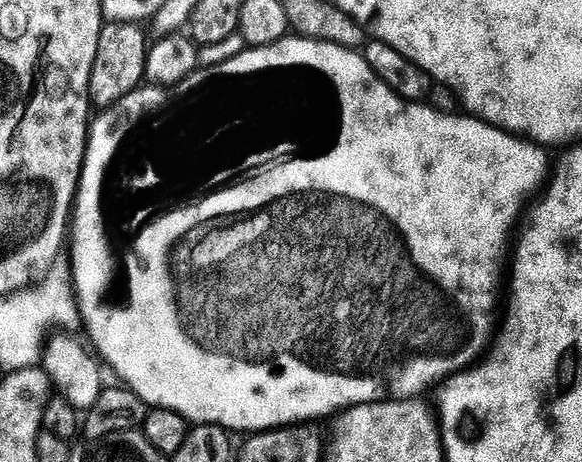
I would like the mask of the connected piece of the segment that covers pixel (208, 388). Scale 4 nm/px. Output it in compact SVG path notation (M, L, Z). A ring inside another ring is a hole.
M287 35L271 45L248 47L240 55L228 59L228 63L199 67L177 85L169 86L165 92L153 84L143 84L117 105L103 108L99 113L102 114L99 117L97 114L93 118L88 134L86 161L82 165L82 178L78 184L78 196L72 210L72 236L68 241L71 265L69 268L72 270L72 284L81 324L86 324L86 329L90 332L90 341L98 348L97 356L103 362L106 360L126 380L123 382L128 388L146 401L147 406L171 409L191 423L218 425L221 429L233 431L235 434L264 433L308 423L312 421L312 417L326 417L329 413L338 415L347 409L353 409L356 405L373 405L387 399L410 399L420 395L418 393L422 392L426 385L432 382L435 384L459 372L466 363L462 361L470 357L469 351L462 345L472 344L474 337L480 336L482 328L486 325L486 312L490 309L486 301L493 299L494 288L498 285L498 260L502 257L502 248L506 245L510 224L517 219L518 208L521 207L526 193L532 192L538 184L543 184L542 172L546 169L547 150L543 146L515 134L505 133L503 129L497 129L495 125L489 125L486 121L479 121L473 115L438 113L426 103L407 103L397 97L376 76L361 52L323 41L310 41L307 37L297 35ZM461 305L464 312L470 313L471 321L470 329L464 330L463 333Z

